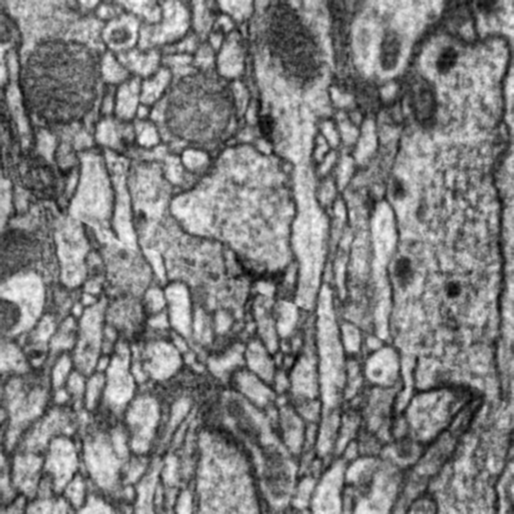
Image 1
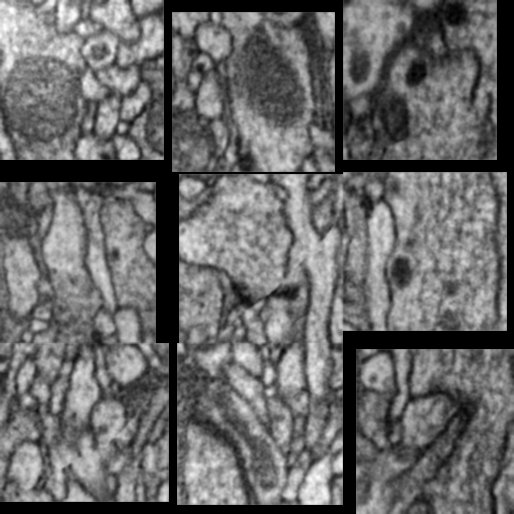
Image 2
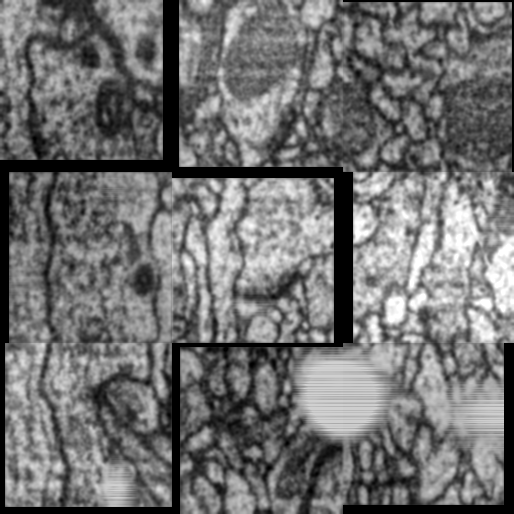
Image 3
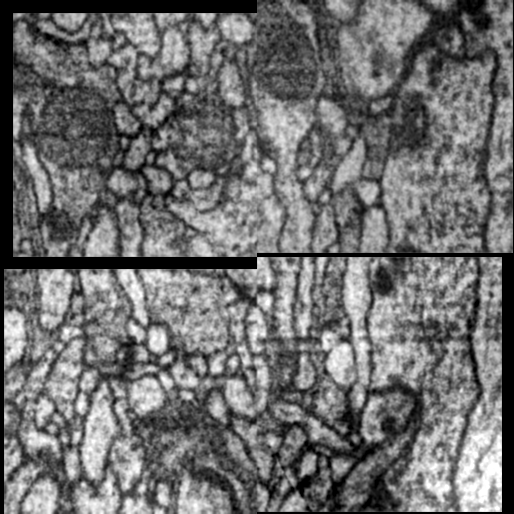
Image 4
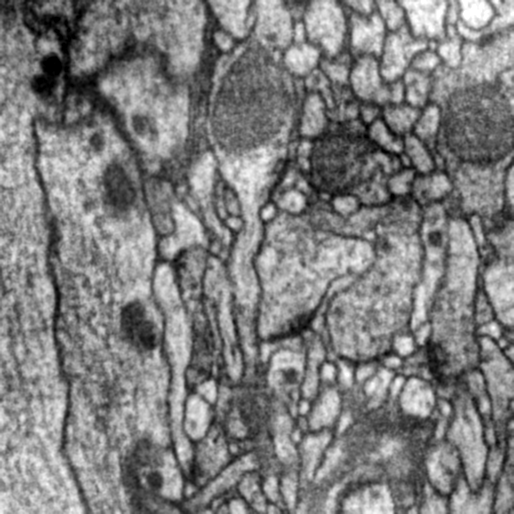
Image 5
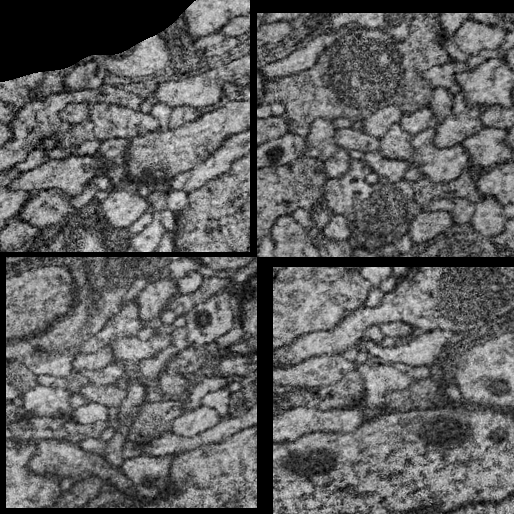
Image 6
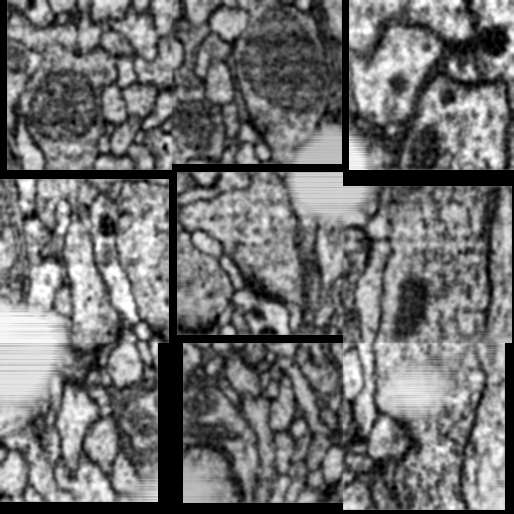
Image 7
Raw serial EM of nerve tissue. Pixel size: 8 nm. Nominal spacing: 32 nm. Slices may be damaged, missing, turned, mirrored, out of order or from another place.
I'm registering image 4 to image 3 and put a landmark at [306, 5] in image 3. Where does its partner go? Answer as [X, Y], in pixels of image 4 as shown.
[248, 20]

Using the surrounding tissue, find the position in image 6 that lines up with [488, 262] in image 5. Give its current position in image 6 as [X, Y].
[227, 93]

